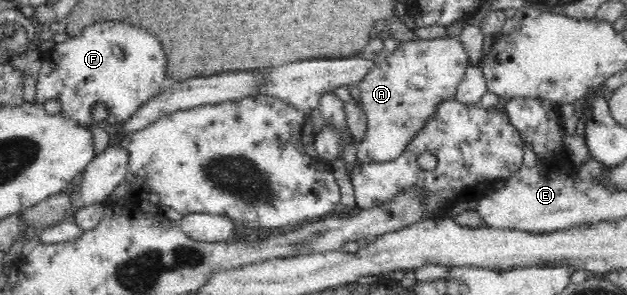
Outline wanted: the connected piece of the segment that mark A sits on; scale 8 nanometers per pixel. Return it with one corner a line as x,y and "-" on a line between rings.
457,37
397,42
392,54
377,62
357,84
359,103
368,119
367,133
356,147
357,167
397,159
437,111
437,105
454,99
456,87
470,66
468,53

